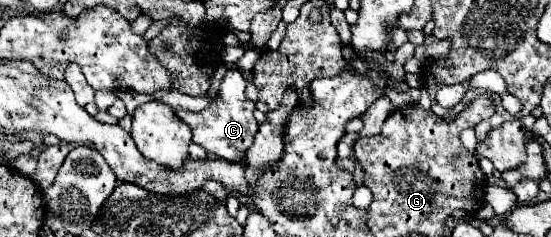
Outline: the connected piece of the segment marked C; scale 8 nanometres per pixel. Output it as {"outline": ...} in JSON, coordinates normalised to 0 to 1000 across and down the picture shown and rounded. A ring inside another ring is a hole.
{"outline":[[[414,291],[399,384],[392,401],[392,418],[367,468],[352,477],[352,468],[338,468],[338,460],[319,460],[316,477],[348,544],[348,586],[356,612],[370,620],[381,646],[392,646],[396,662],[410,671],[410,679],[439,679],[443,646],[454,629],[454,612],[461,603],[461,570],[468,561],[468,519],[461,502],[461,435],[446,418],[443,401],[446,376],[446,342],[439,325],[439,300],[432,291]]]}

